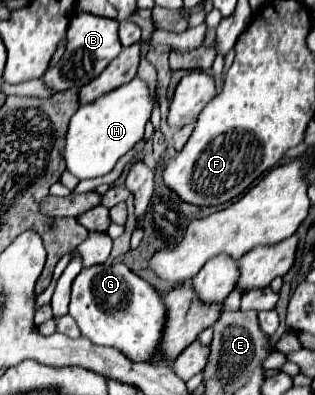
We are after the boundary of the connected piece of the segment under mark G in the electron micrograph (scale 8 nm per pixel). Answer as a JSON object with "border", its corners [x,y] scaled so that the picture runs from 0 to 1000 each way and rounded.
{"border":[[[302,668],[263,678],[225,724],[219,795],[238,805],[257,851],[295,871],[371,881],[429,916],[473,911],[498,886],[524,815],[524,775],[498,739],[397,668]]]}

